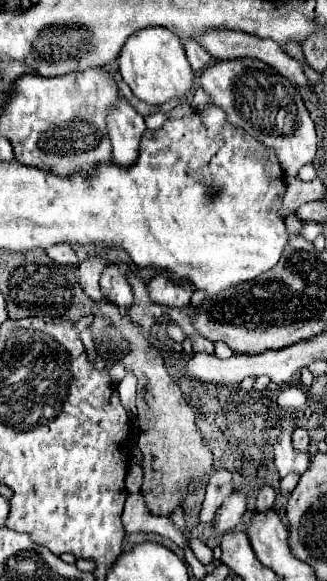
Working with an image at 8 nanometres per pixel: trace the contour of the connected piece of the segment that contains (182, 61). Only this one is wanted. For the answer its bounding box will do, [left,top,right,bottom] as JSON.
[120,27,194,105]

